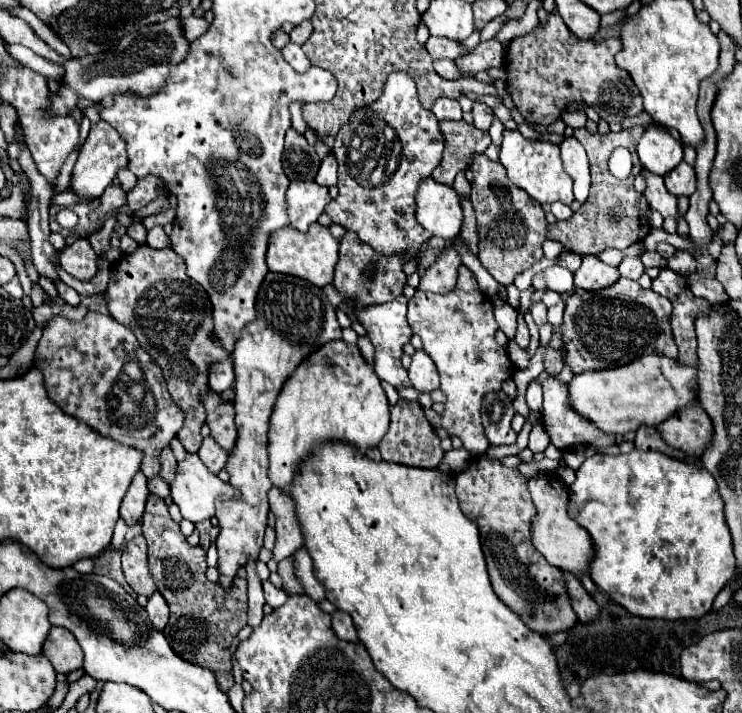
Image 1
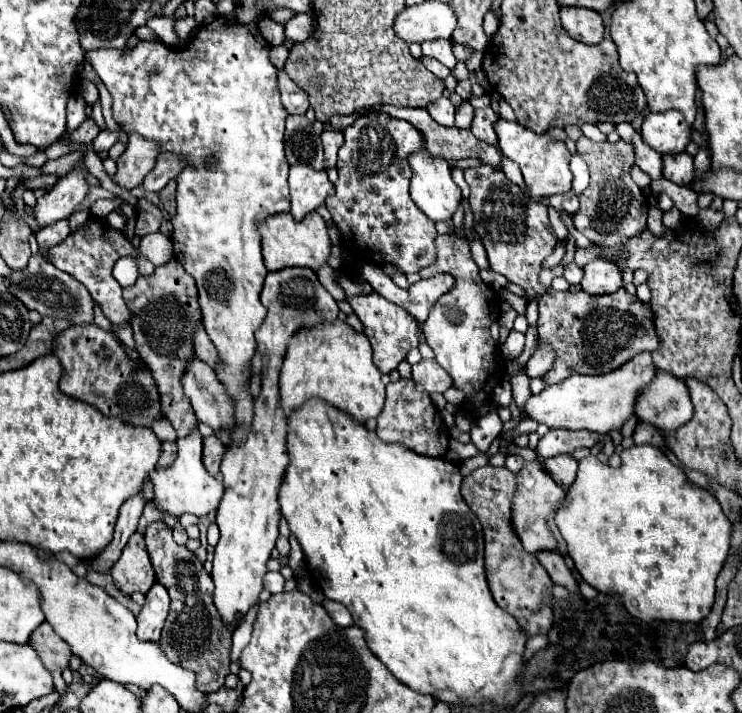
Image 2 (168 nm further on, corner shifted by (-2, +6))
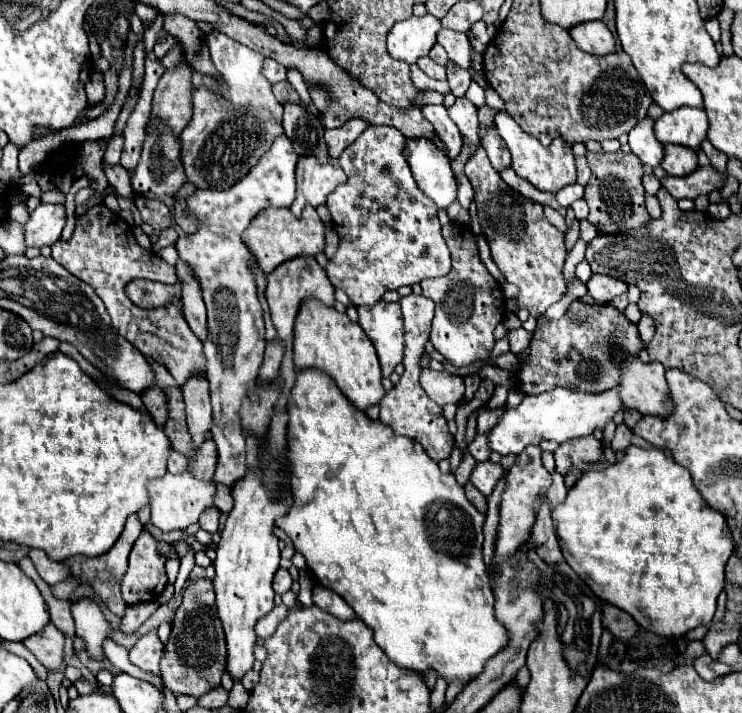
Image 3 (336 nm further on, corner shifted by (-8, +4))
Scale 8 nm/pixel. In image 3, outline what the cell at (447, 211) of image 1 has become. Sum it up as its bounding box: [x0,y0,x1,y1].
[404,139,456,209]

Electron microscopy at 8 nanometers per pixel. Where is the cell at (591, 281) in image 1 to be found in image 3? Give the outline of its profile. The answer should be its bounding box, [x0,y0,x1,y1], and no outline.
[586,273,628,303]

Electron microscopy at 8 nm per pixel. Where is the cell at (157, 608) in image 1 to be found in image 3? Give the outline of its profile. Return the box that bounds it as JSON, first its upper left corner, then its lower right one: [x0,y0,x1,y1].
[130,629,164,673]

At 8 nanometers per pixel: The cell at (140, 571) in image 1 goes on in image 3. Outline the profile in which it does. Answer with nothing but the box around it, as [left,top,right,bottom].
[122,529,166,605]

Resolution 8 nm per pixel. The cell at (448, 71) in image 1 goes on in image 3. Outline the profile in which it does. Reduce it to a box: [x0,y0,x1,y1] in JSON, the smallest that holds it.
[418,57,446,79]

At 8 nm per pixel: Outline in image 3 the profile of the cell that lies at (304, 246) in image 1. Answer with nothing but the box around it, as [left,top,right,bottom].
[244,207,326,273]

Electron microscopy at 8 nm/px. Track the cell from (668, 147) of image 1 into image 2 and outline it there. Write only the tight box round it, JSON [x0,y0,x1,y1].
[642,111,692,155]

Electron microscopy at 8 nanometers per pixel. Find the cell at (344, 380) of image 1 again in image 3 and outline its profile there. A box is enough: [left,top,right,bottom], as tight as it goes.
[294,299,386,411]

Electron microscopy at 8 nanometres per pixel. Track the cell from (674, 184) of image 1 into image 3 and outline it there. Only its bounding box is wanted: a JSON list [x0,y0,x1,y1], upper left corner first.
[662,147,698,177]

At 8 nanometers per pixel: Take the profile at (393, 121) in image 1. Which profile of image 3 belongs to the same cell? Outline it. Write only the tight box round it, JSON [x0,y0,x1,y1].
[326,125,450,307]

